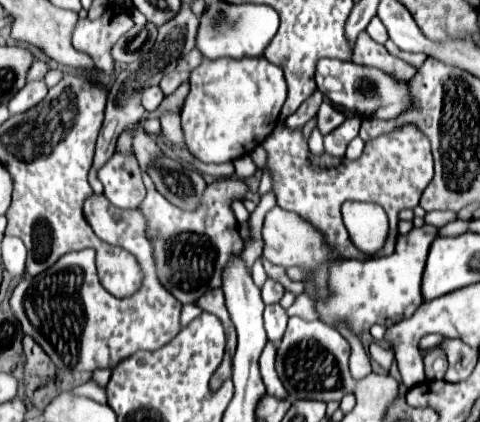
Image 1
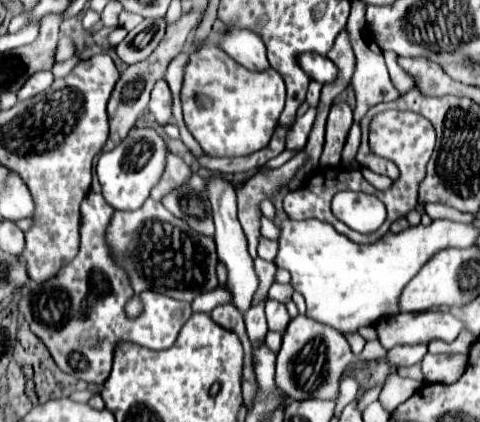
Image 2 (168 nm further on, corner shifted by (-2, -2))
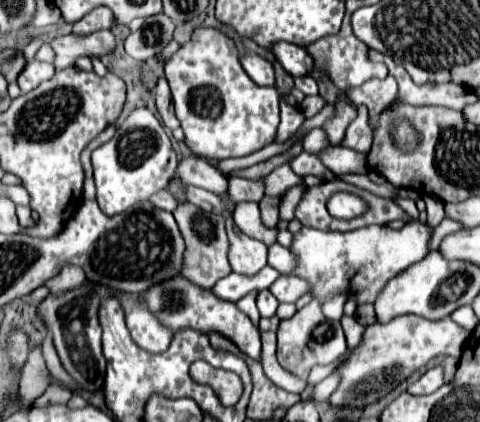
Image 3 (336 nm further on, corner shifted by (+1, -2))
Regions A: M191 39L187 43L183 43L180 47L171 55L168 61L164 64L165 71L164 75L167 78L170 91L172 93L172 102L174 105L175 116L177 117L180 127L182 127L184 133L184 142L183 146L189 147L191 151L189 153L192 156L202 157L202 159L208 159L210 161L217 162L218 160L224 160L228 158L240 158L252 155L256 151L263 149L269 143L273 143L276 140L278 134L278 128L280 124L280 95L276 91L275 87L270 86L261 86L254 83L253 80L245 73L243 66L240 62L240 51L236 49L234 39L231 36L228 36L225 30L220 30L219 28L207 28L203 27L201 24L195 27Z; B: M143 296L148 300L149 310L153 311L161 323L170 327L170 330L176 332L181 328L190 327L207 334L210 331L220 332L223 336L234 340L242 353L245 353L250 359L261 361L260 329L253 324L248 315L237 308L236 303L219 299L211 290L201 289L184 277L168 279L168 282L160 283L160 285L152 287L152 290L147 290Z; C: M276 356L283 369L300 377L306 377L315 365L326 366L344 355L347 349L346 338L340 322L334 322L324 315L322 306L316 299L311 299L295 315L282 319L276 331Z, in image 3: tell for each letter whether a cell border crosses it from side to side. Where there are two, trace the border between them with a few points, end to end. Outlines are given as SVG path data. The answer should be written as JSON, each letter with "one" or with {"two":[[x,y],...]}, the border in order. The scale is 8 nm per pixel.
{"A":"one","B":"one","C":"one"}

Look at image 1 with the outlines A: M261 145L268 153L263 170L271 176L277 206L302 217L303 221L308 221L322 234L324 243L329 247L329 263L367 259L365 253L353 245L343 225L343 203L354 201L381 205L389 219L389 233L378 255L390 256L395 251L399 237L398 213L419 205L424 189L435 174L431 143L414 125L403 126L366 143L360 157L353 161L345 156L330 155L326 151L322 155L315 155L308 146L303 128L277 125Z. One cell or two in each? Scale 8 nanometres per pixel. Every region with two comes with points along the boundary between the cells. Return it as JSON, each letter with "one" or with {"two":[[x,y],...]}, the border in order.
{"A":"one"}

